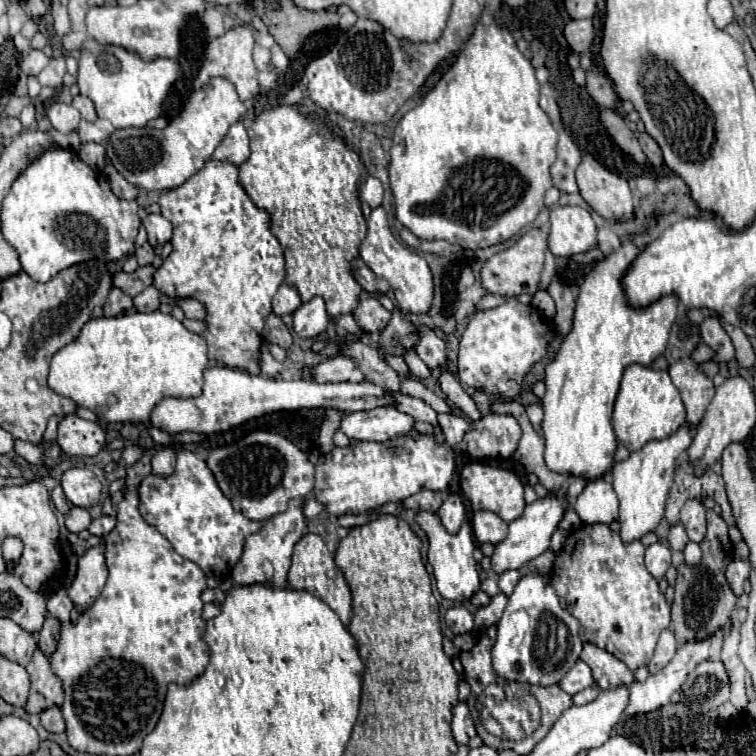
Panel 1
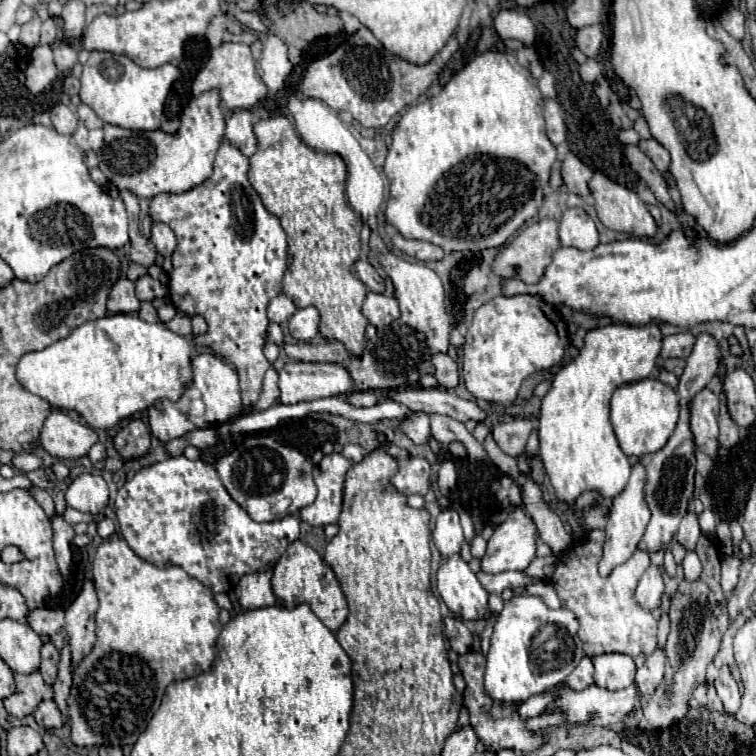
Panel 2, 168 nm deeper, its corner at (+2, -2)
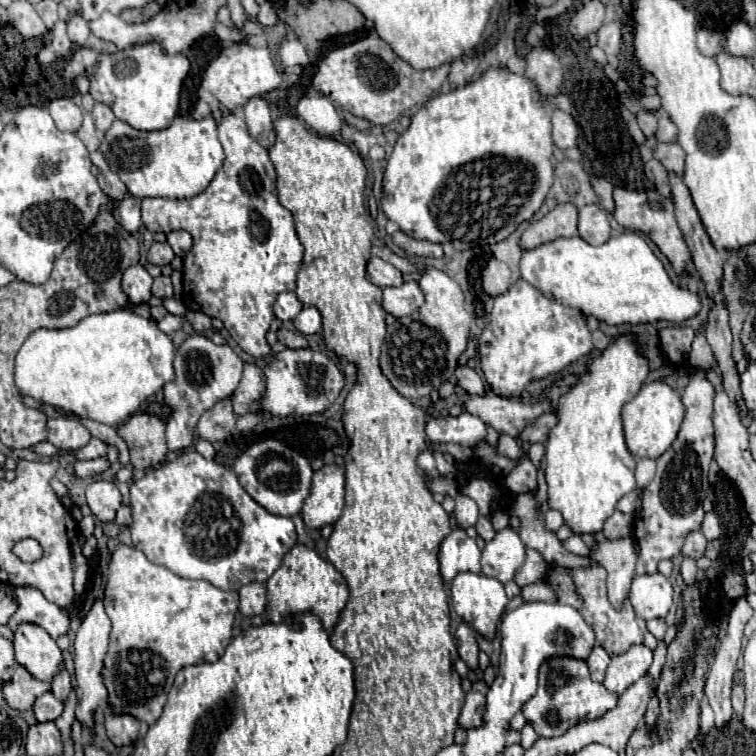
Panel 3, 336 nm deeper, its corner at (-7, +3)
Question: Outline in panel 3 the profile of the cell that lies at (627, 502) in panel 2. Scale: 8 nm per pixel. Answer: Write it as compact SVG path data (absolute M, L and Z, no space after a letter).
M631 536L599 542L593 558L607 570L607 590L613 606L621 606L629 592L637 564L637 542Z

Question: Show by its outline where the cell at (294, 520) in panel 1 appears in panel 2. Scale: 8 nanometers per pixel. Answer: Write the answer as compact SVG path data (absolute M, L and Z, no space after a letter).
M268 569L264 573L244 575L238 581L238 585L234 587L234 595L236 595L238 603L242 605L242 609L270 607L272 603L276 603L276 597L270 587L270 577L272 577L272 571Z

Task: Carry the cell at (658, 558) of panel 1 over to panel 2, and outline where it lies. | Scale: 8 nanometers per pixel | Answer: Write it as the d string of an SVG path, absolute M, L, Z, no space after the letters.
M650 565L646 569L646 573L642 575L638 587L636 587L636 601L640 603L640 607L644 607L646 611L654 611L660 607L662 603L662 595L664 595L664 583L662 583L662 573Z

